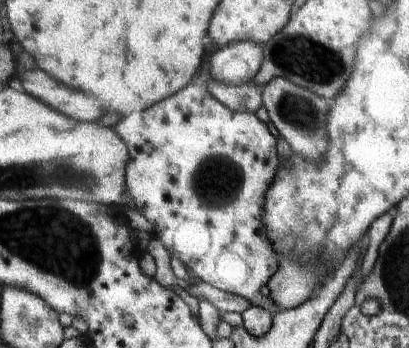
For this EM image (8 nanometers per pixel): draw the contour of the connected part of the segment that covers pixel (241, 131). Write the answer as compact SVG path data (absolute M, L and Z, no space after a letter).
M191 84L180 89L178 93L172 94L172 98L160 101L150 108L138 108L142 112L136 114L125 114L113 130L127 142L131 150L131 160L127 166L126 188L131 198L134 200L136 210L152 224L150 238L156 238L162 242L163 246L170 252L171 256L176 256L186 266L194 276L200 278L205 283L214 288L223 290L230 294L242 296L250 302L251 305L264 307L267 311L275 313L278 311L272 298L268 297L268 281L271 280L274 273L279 270L279 257L272 248L271 238L267 232L267 196L271 192L272 185L275 184L278 170L278 138L272 134L272 126L260 118L260 114L252 112L236 112L228 110L227 106L212 98L208 89L198 84Z

